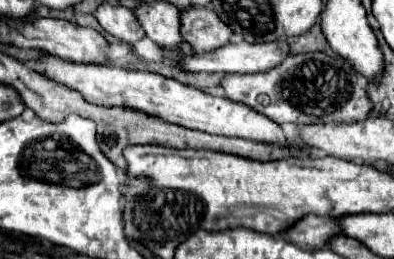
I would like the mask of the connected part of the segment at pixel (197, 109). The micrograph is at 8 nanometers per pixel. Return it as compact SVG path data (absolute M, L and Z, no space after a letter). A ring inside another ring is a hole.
M45 53L35 61L41 65L41 73L47 79L53 79L69 89L79 91L89 103L103 105L103 107L129 107L135 111L141 111L145 115L161 117L169 123L177 123L189 129L199 129L213 135L225 135L225 137L243 137L243 139L257 139L267 143L289 143L295 145L295 141L287 141L283 137L283 131L277 123L267 119L265 115L245 107L243 103L229 101L227 97L215 97L209 95L197 87L183 85L171 77L163 77L151 71L125 71L119 67L99 67L99 65L79 65L65 61L61 57Z

